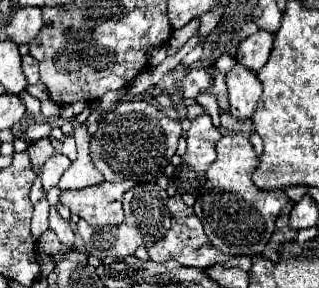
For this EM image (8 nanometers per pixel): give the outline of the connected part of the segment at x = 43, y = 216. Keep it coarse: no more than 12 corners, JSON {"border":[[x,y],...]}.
{"border":[[47,200],[34,206],[30,226],[33,237],[49,229]]}

